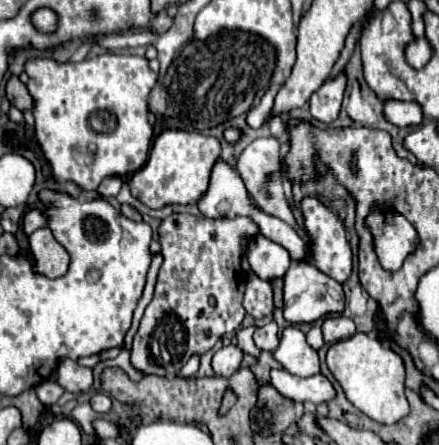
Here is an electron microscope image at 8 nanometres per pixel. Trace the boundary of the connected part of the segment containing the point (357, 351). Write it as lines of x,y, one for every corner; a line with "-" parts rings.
356,333
328,349
326,363
334,379
342,385
346,399
376,423
392,425
410,413
404,395
404,363
402,359
376,337

